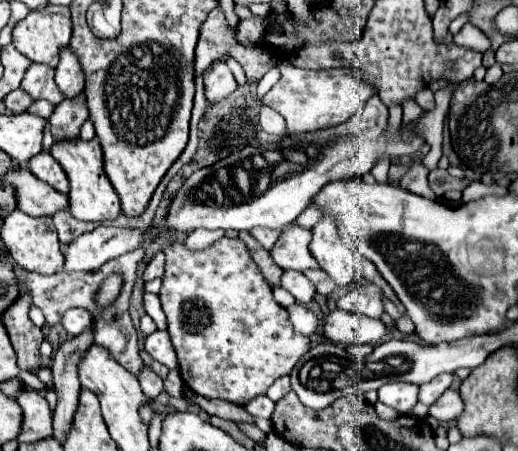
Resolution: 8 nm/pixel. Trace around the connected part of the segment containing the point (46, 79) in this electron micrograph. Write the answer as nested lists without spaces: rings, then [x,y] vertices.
[[[31,64],[25,72],[25,78],[21,82],[21,88],[37,98],[45,98],[51,104],[59,104],[65,96],[59,92],[55,80],[53,80],[53,68],[47,64]]]

